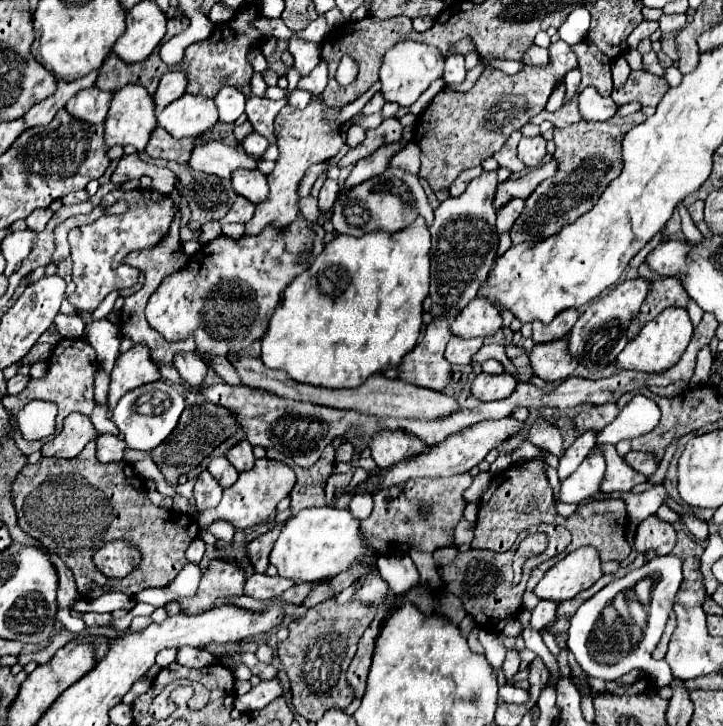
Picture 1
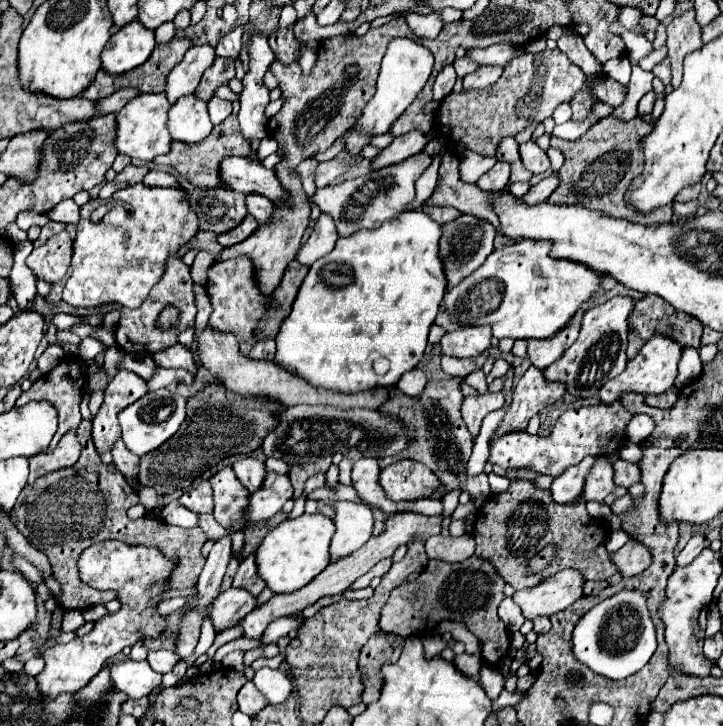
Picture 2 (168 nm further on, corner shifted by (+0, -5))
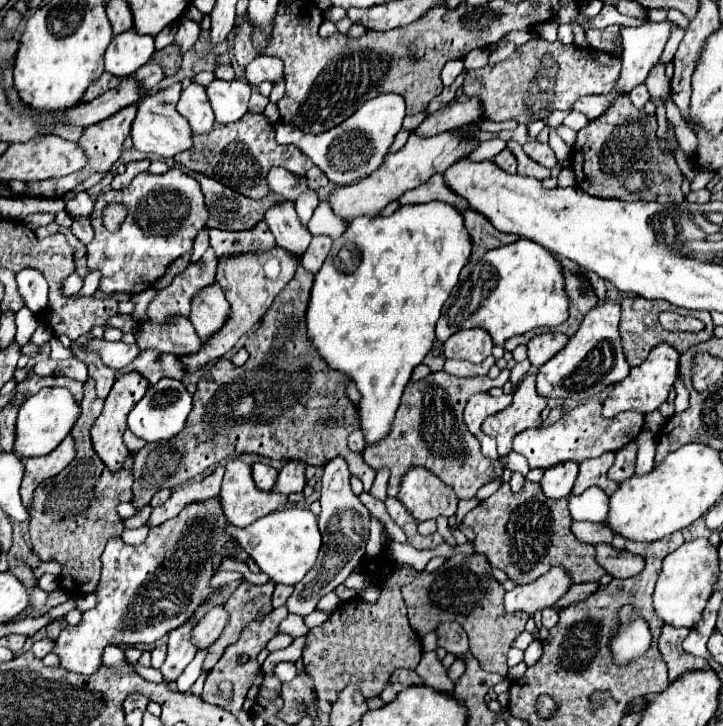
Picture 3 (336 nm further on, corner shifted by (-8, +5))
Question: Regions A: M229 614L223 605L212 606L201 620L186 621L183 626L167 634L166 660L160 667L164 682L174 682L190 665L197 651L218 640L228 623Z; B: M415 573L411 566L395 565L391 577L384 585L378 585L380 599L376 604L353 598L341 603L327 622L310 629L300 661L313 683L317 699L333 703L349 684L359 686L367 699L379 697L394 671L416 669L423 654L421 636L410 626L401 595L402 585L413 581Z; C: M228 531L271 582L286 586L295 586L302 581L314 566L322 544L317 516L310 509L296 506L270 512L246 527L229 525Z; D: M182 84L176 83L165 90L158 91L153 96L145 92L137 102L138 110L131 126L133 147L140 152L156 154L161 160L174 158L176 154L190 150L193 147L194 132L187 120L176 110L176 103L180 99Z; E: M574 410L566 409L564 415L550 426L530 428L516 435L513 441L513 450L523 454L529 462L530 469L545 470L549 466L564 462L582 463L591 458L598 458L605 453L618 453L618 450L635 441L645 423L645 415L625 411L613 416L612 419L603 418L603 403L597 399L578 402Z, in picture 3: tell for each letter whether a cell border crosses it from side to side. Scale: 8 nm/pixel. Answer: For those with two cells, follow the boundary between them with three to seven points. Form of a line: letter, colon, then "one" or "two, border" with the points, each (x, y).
A: two, border (195, 621), (190, 628), (187, 640), (197, 650)
B: one
C: one
D: one
E: one

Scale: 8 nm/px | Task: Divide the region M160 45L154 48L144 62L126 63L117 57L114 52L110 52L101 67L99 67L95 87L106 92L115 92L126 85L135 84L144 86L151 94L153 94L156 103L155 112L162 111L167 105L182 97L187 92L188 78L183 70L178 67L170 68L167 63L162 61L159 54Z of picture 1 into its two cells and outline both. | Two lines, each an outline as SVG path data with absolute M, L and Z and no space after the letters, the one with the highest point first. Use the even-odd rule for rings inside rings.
M160 45L154 48L144 62L126 63L110 52L99 67L95 87L106 92L115 92L126 85L144 86L151 94L163 75L171 69L162 61L159 54Z
M172 67L166 72L153 93L153 98L156 103L155 112L162 111L167 105L182 97L187 92L188 78L183 70L178 67Z

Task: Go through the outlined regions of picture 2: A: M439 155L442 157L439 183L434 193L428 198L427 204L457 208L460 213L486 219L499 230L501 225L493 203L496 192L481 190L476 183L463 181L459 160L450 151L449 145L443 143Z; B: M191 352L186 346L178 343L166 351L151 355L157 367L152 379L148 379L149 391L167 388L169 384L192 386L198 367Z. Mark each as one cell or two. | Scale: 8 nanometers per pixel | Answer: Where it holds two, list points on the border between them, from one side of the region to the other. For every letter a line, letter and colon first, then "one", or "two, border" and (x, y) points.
A: one
B: two, border (157, 367), (183, 368), (195, 376)

